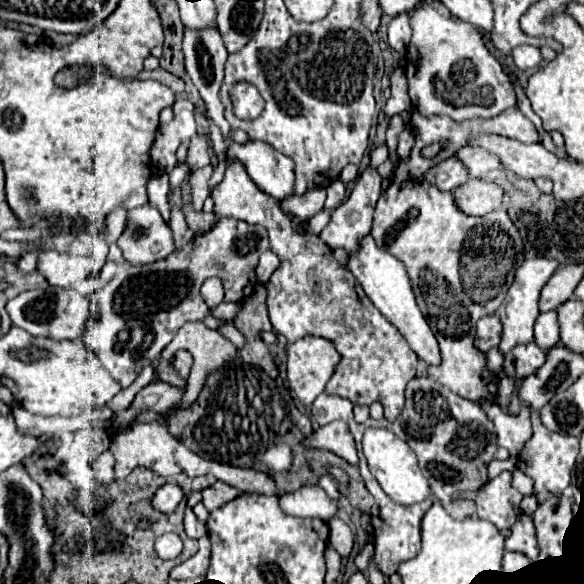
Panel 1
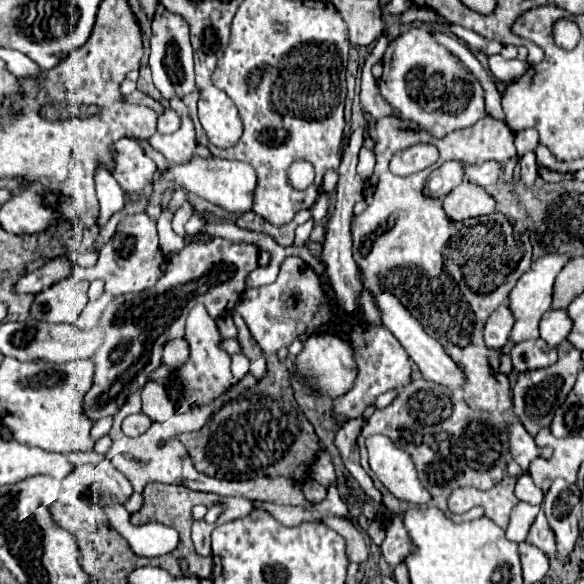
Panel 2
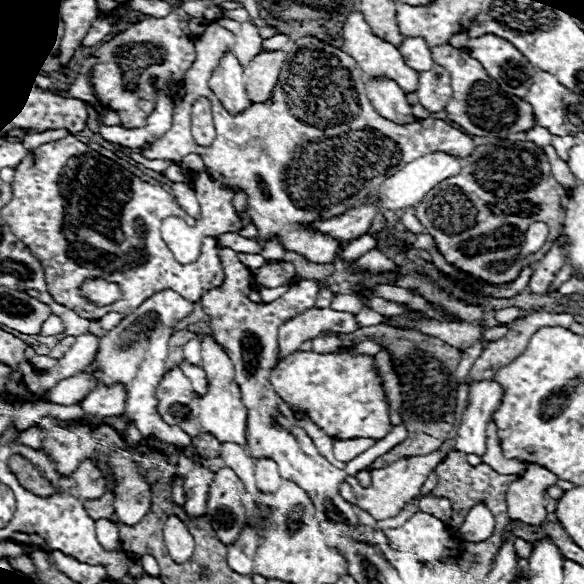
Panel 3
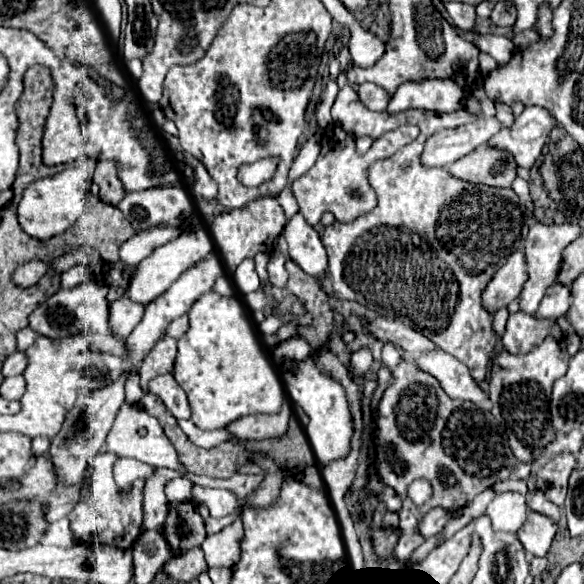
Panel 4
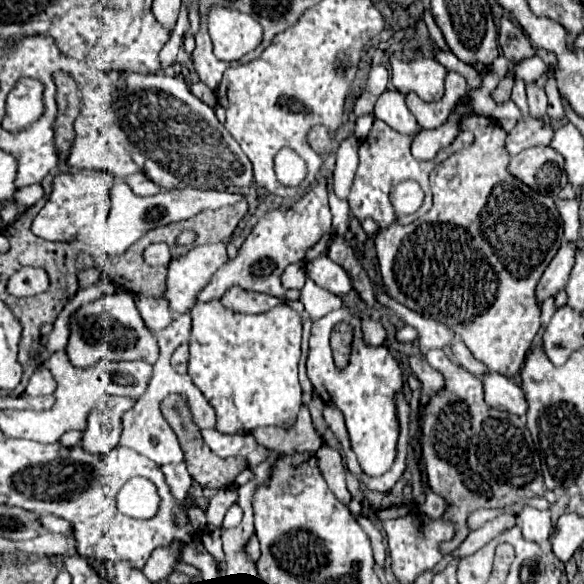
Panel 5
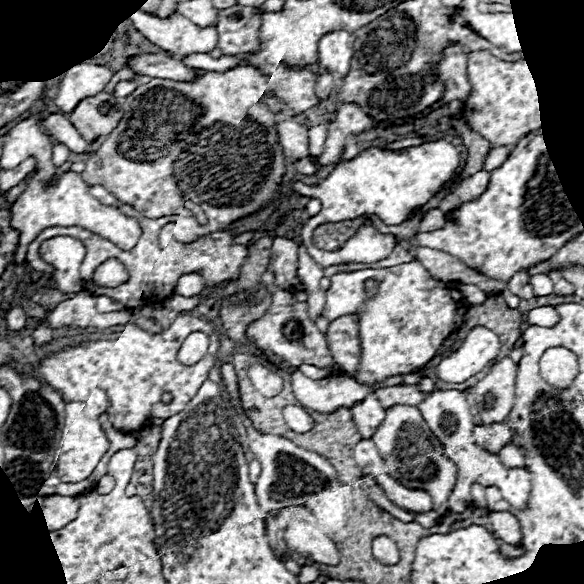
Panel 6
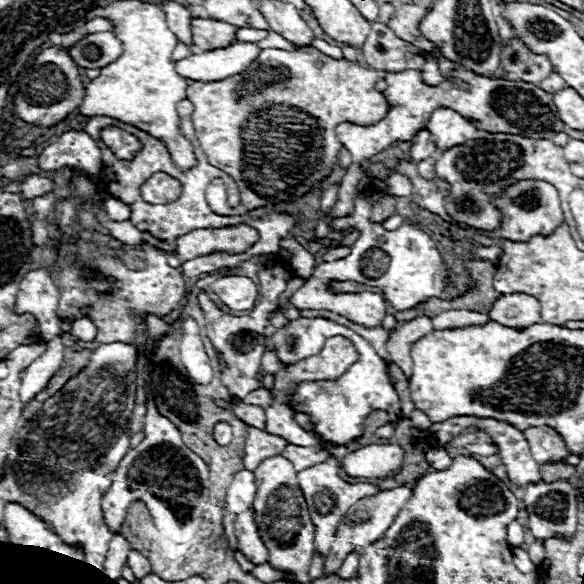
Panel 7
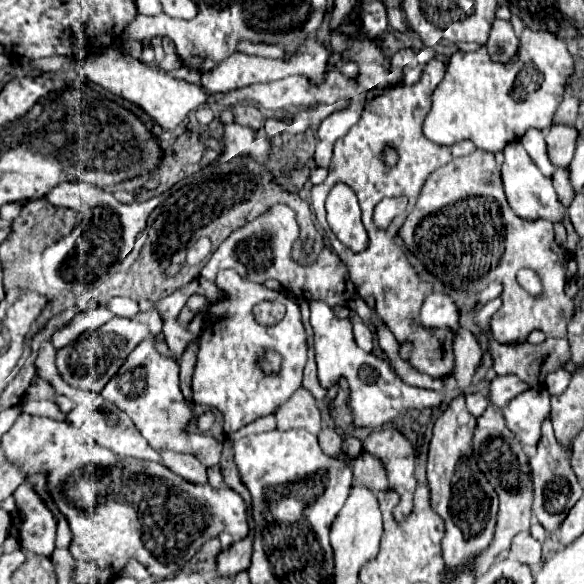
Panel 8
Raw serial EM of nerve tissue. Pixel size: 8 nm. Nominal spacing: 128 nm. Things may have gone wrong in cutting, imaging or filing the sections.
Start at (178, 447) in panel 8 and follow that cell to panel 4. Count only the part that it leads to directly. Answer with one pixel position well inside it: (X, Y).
(56, 379)

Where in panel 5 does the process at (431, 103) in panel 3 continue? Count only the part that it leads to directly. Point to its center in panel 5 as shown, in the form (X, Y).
(568, 330)

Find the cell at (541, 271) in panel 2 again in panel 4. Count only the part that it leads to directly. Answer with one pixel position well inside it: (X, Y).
(545, 247)

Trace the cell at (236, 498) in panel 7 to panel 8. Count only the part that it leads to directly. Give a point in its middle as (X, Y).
(123, 308)

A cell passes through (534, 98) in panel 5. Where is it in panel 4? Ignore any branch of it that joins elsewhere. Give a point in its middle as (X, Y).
(505, 113)

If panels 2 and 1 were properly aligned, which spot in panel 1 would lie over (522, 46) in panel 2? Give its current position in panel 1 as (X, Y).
(548, 37)

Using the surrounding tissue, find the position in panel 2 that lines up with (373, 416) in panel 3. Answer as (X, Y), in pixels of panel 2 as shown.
(209, 410)

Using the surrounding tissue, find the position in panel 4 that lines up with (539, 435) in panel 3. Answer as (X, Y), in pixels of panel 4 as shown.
(251, 562)

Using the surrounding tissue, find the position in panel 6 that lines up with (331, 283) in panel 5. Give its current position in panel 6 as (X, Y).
(287, 266)

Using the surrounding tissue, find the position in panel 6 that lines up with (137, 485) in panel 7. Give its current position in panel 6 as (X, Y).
(283, 508)

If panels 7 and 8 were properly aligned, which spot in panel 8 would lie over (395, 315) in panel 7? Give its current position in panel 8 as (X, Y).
(322, 405)

